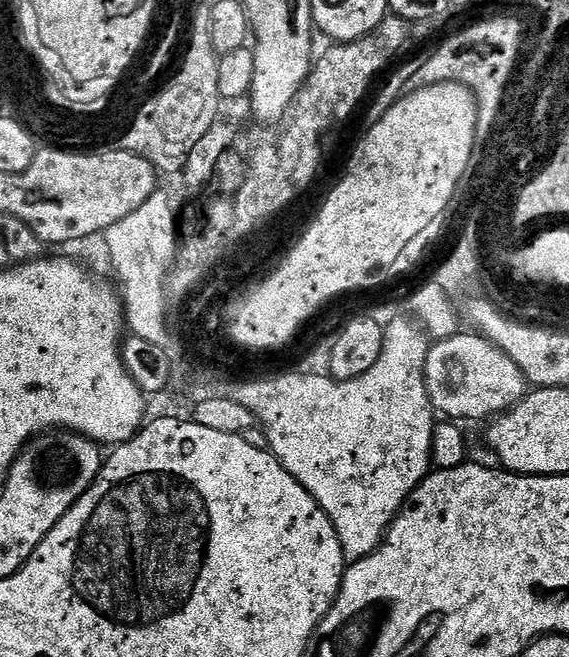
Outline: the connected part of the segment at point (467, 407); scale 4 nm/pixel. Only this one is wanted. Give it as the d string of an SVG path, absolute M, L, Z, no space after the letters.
M460 330L455 336L437 340L426 358L426 390L433 409L453 422L484 420L513 408L526 394L522 370L498 346L475 331Z

